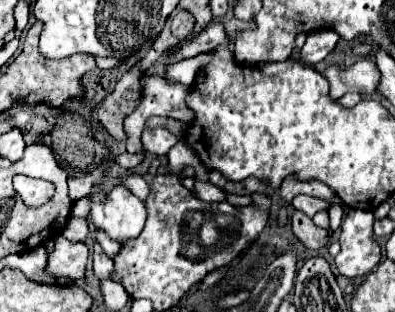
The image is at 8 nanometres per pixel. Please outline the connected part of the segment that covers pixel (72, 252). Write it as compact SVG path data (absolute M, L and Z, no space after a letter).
M63 235L55 237L55 251L47 257L47 271L53 275L69 277L71 281L85 279L85 265L89 249L85 243L73 243Z

